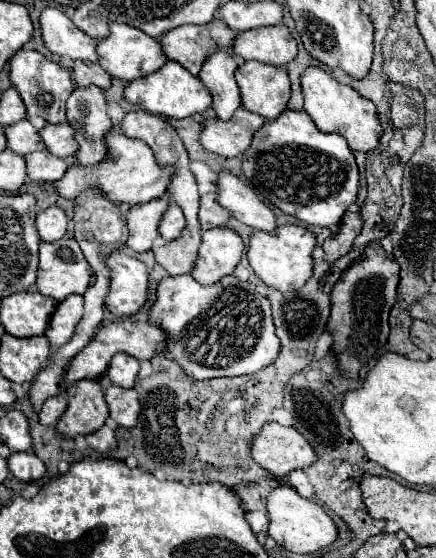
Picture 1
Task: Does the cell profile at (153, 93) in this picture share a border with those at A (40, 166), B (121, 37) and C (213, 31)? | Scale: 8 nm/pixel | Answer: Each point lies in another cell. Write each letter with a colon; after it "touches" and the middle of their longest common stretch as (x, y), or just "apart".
A: apart
B: touches (149, 73)
C: touches (183, 66)

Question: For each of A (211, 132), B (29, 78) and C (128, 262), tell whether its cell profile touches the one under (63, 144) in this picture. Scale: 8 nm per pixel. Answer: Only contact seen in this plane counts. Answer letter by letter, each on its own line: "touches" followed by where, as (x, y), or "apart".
A: apart
B: touches (56, 123)
C: apart

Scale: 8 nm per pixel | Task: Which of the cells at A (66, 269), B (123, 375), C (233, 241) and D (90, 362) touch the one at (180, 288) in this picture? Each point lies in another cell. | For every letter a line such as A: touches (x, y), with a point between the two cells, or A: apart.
A: apart
B: apart
C: touches (206, 284)
D: touches (164, 331)

